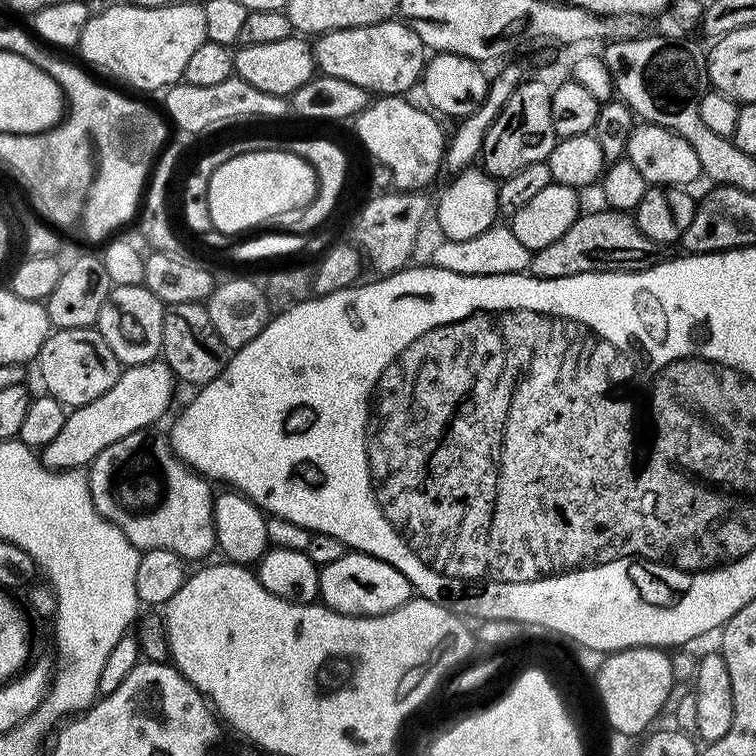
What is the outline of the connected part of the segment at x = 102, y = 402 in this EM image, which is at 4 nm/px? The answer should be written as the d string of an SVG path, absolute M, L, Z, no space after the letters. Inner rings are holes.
M163 359L125 367L118 382L114 382L102 398L94 398L94 402L86 402L86 406L73 408L65 415L62 430L42 449L42 463L53 470L83 469L99 452L106 450L106 446L114 446L118 438L156 426L152 424L158 423L171 406L172 391L176 387L178 381Z

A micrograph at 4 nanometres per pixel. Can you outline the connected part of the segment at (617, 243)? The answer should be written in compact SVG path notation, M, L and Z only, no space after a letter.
M585 211L577 216L574 226L570 226L570 230L562 234L562 238L557 238L550 242L550 246L542 246L542 250L532 253L527 271L538 278L549 280L587 272L634 272L660 263L661 245L646 238L646 234L642 234L642 230L628 212L603 211Z

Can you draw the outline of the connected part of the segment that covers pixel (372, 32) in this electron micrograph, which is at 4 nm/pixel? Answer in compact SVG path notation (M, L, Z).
M396 18L374 26L325 32L315 41L314 51L316 67L323 75L352 82L369 94L385 96L408 94L415 84L417 87L426 63L426 49L418 34Z

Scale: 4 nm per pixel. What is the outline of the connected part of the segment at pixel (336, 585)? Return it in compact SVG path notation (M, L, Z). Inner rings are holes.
M350 550L338 562L320 569L319 599L325 608L333 608L343 616L381 616L398 610L413 596L411 582L397 568L364 552Z

